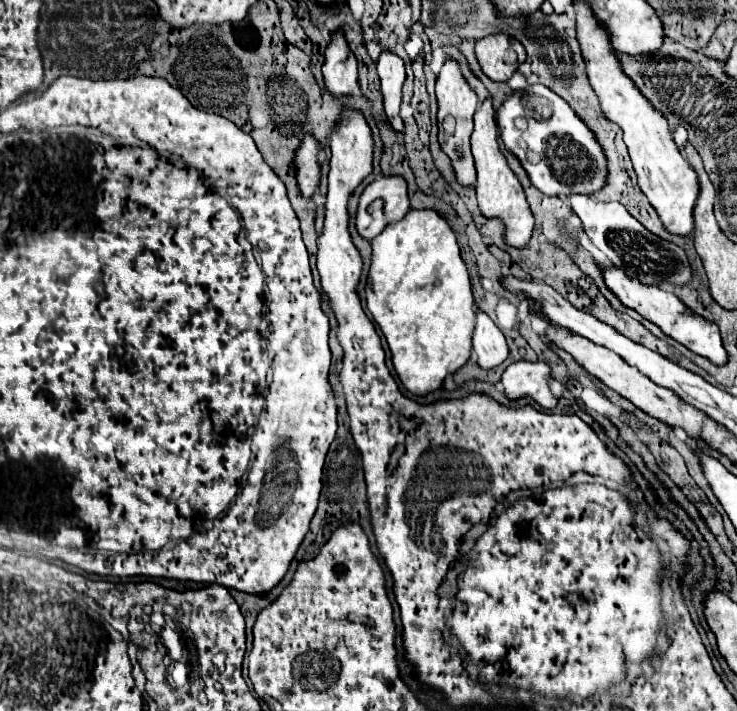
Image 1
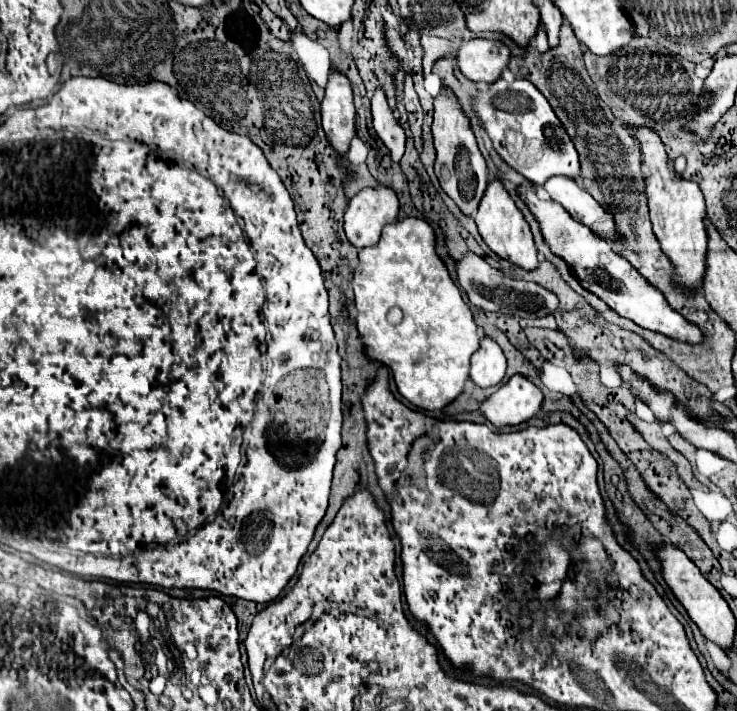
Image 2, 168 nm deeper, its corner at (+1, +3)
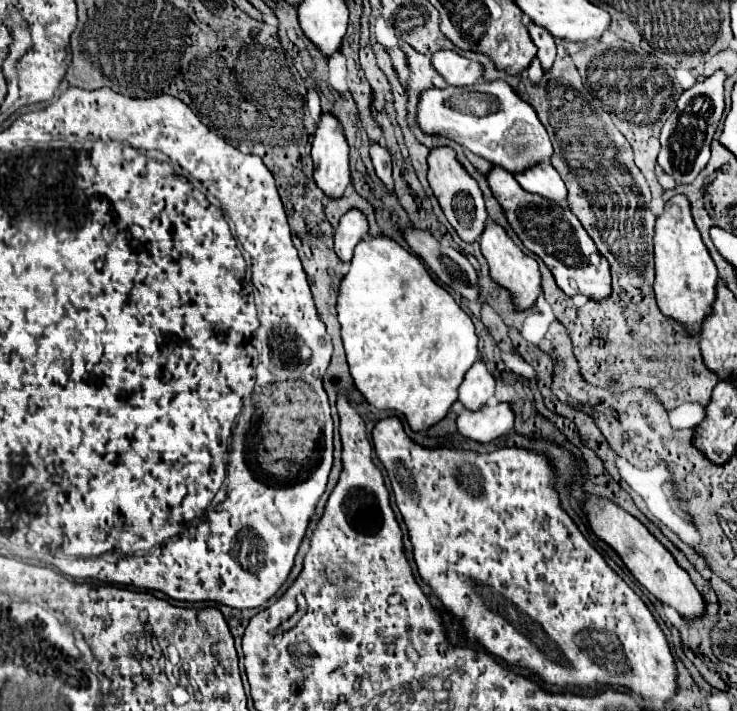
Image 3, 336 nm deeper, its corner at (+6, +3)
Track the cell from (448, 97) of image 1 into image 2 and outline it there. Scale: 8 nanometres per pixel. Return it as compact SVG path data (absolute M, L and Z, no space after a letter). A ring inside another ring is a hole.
M442 89L440 95L434 99L432 135L434 135L434 147L436 147L434 171L442 191L458 205L458 209L466 217L474 217L480 205L480 199L484 197L484 191L488 187L488 167L476 145L470 123L450 89Z

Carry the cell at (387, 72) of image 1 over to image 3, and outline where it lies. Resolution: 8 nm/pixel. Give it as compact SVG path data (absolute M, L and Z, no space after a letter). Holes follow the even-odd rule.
M371 143L371 159L375 173L379 179L387 185L387 189L393 189L393 177L391 177L391 151L379 143Z

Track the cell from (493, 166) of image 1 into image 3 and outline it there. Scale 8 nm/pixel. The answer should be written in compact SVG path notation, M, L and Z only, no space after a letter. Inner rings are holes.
M489 221L479 237L481 243L481 253L485 255L489 269L491 269L491 277L505 289L509 289L509 293L513 295L513 301L519 309L527 309L531 307L537 297L539 297L539 287L541 287L541 273L539 273L539 265L533 257L525 255L515 243L513 239L507 235L507 231L497 223L497 221Z

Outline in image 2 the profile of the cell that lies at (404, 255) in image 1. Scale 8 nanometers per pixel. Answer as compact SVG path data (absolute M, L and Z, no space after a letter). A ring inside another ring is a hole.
M406 217L382 229L380 241L374 247L366 247L358 253L360 265L354 273L354 297L356 297L356 327L366 355L372 361L392 371L398 393L414 407L424 411L438 411L450 405L462 391L468 379L470 357L480 349L478 327L474 323L470 307L464 303L458 287L448 275L446 265L434 251L434 231L430 223L416 217ZM392 307L400 307L404 319L400 325L390 325L386 315Z

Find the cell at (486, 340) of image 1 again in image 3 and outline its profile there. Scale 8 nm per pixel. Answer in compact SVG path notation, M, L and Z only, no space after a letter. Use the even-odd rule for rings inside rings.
M475 361L475 365L469 367L469 371L465 373L465 381L459 387L459 401L467 407L467 409L479 409L481 405L485 405L485 401L489 401L495 393L495 377L489 373L485 361Z

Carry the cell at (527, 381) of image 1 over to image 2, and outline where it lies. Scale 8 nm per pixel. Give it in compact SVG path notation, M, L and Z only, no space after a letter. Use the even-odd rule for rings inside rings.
M514 375L490 399L480 405L480 413L496 431L520 425L532 419L542 405L542 391L526 377Z

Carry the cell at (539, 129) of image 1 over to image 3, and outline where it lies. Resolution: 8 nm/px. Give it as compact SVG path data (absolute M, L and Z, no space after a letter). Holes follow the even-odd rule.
M501 79L467 87L427 89L421 93L417 119L425 133L447 135L465 149L491 161L493 165L507 169L513 175L553 157L553 145L535 109L523 101L507 81Z

